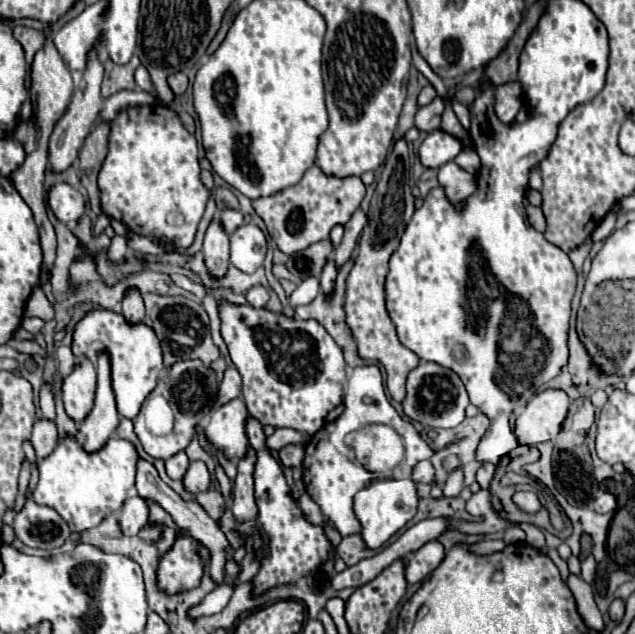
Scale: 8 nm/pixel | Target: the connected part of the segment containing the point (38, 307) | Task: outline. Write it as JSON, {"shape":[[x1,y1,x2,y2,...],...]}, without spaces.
{"shape":[[41,288,33,290,33,294,31,294,29,302,27,302,27,308,25,308,25,316,37,316,37,318,41,318,45,322,49,322,53,318,53,306,45,298]]}

